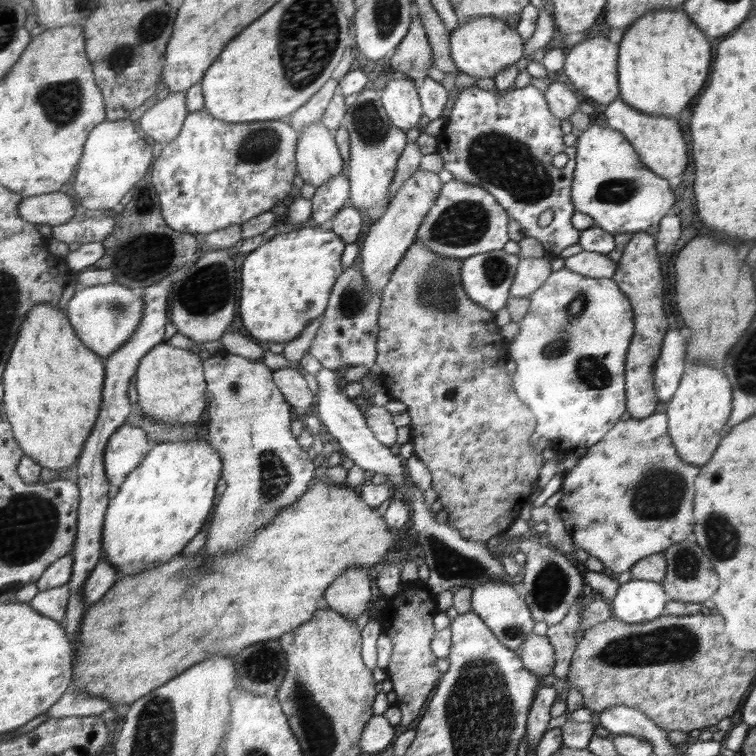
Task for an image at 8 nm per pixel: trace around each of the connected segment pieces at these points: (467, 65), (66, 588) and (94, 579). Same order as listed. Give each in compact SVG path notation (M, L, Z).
M474 15L464 25L458 25L450 33L450 57L458 67L458 72L469 74L477 79L494 78L498 71L508 67L524 56L523 46L526 40L519 31L506 26L498 17Z
M67 583L56 588L44 590L44 592L36 593L36 596L29 600L28 604L39 611L40 614L47 615L48 618L62 621L66 617L70 598L71 587Z
M101 558L100 562L90 572L88 580L84 582L84 605L86 608L98 602L102 597L106 596L111 590L111 586L119 579L118 569L112 565L110 561Z

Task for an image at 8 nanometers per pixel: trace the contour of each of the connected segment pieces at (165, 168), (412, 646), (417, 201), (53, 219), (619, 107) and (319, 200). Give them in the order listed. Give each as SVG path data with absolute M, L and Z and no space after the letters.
M202 108L189 112L176 140L163 145L152 167L152 184L159 198L166 224L188 233L211 233L232 224L242 224L270 211L274 204L288 196L296 176L294 150L299 134L286 122L276 121L226 122Z
M401 582L398 593L389 601L389 609L381 614L382 630L393 642L393 652L385 673L392 681L392 690L396 692L394 705L401 710L401 721L394 727L396 736L414 727L424 712L422 706L426 704L430 692L436 688L438 680L442 680L438 668L434 666L437 657L430 646L436 632L432 624L432 618L438 612L436 594L432 592L432 598L428 598L422 596L424 592L414 592L414 590L420 590L420 586Z
M416 169L389 202L386 212L369 227L368 235L362 242L362 250L358 256L362 263L364 279L370 285L372 293L382 292L388 284L394 269L408 252L410 244L414 242L422 219L434 206L440 187L442 182L438 173Z
M66 191L23 198L19 205L19 216L35 225L51 228L68 222L74 216L74 200Z
M619 96L610 105L606 105L604 116L606 116L606 124L609 128L622 131L624 137L632 142L636 153L648 169L664 178L680 176L684 172L686 162L688 162L688 146L682 138L682 130L674 117L644 113L628 105Z
M340 171L323 185L316 187L312 201L311 217L316 224L324 224L332 220L338 211L349 206L350 179L346 171Z

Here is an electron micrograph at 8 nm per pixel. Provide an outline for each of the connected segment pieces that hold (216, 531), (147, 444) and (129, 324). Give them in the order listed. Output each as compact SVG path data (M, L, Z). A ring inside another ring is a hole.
M218 352L204 361L204 378L212 394L212 403L208 406L208 438L211 446L223 458L222 477L227 484L216 506L216 514L207 528L208 556L220 556L240 548L258 528L264 528L280 510L300 498L314 476L314 464L308 458L308 452L298 446L299 442L296 442L290 430L290 404L278 392L276 384L272 382L272 375L273 372L261 361L228 352Z
M124 424L112 436L104 454L108 482L118 487L122 485L127 480L128 473L144 460L152 445L145 430Z
M98 284L78 288L64 310L70 319L71 326L75 328L75 334L96 354L108 357L120 349L126 341L132 338L132 333L136 333L136 327L140 325L140 319L144 316L144 288L138 290L138 294L133 289L122 284Z

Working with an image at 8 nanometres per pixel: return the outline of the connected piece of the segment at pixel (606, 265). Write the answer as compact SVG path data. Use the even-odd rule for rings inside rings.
M582 251L565 259L568 270L576 271L578 274L588 275L590 278L611 278L619 268L618 263L611 260L608 255Z

